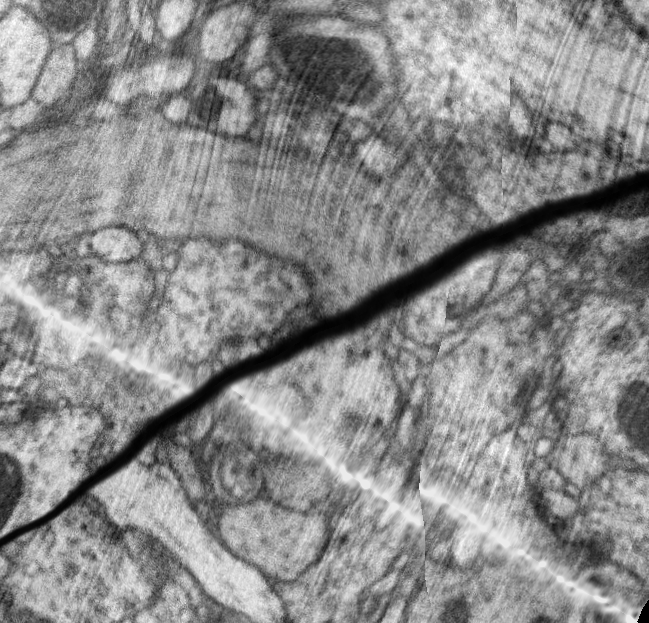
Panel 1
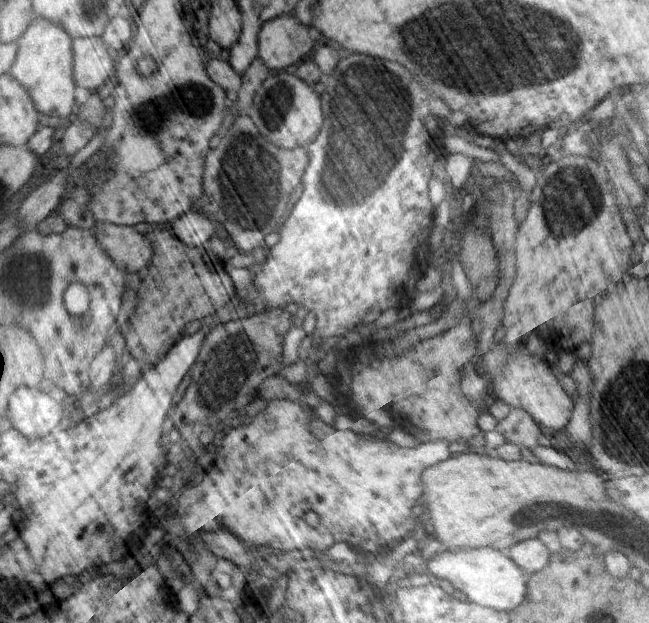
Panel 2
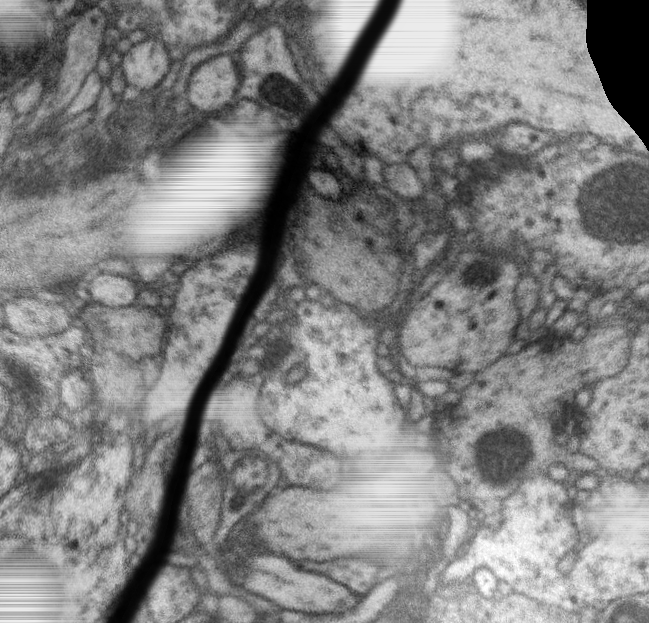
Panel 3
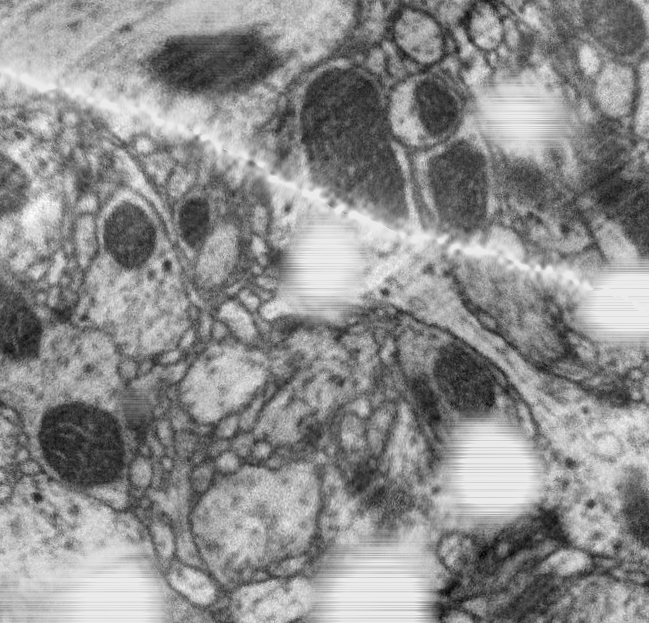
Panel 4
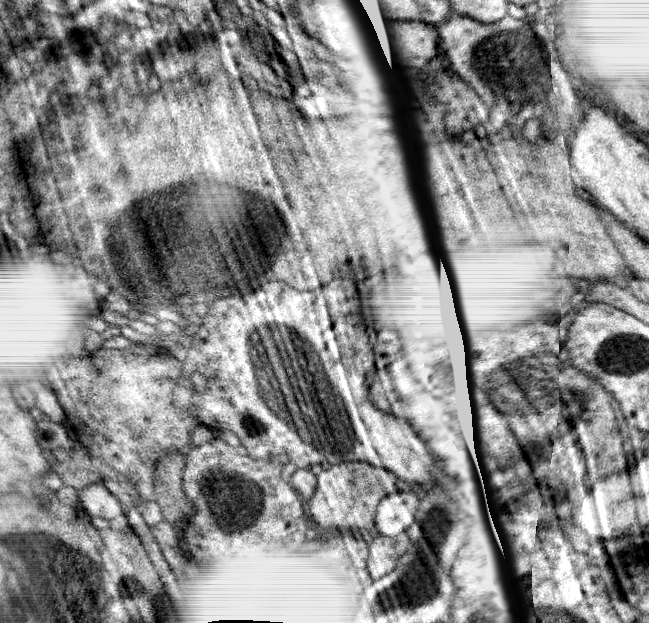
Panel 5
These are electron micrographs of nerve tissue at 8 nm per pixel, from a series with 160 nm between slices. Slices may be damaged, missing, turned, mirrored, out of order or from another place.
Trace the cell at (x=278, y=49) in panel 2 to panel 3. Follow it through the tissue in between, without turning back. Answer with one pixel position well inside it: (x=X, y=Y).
(x=216, y=81)

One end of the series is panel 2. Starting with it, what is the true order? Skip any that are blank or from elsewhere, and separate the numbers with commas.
2, 4, 3, 1, 5

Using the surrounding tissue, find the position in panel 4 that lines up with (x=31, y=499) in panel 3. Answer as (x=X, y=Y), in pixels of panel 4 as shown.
(x=628, y=411)

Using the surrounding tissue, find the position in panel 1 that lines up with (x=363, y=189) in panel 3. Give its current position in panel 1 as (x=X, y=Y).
(x=408, y=191)

